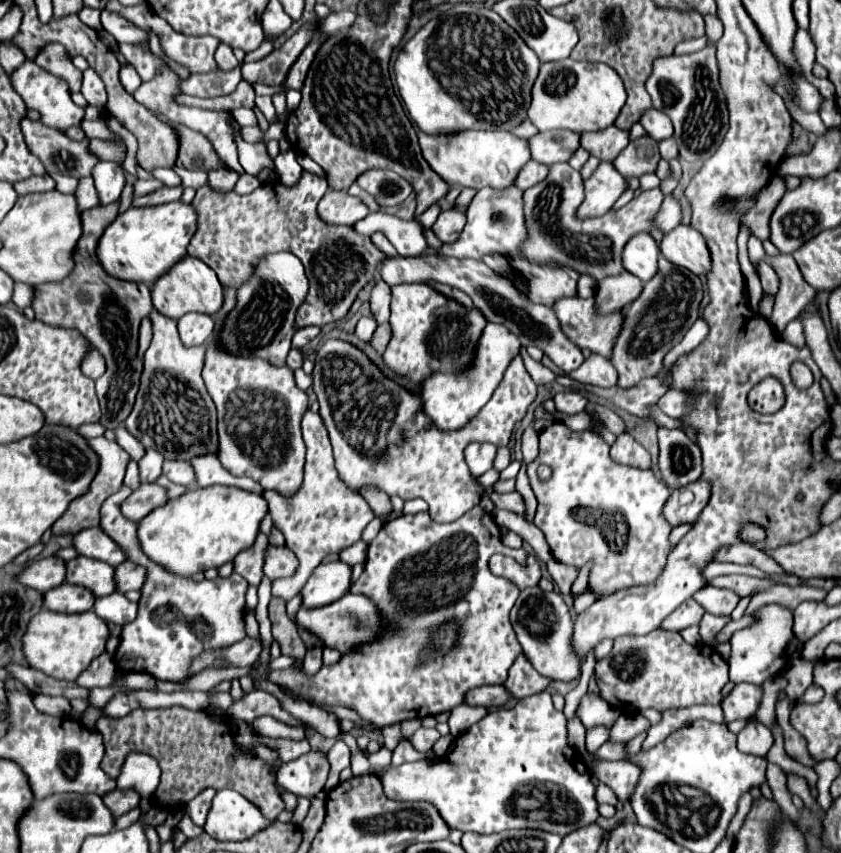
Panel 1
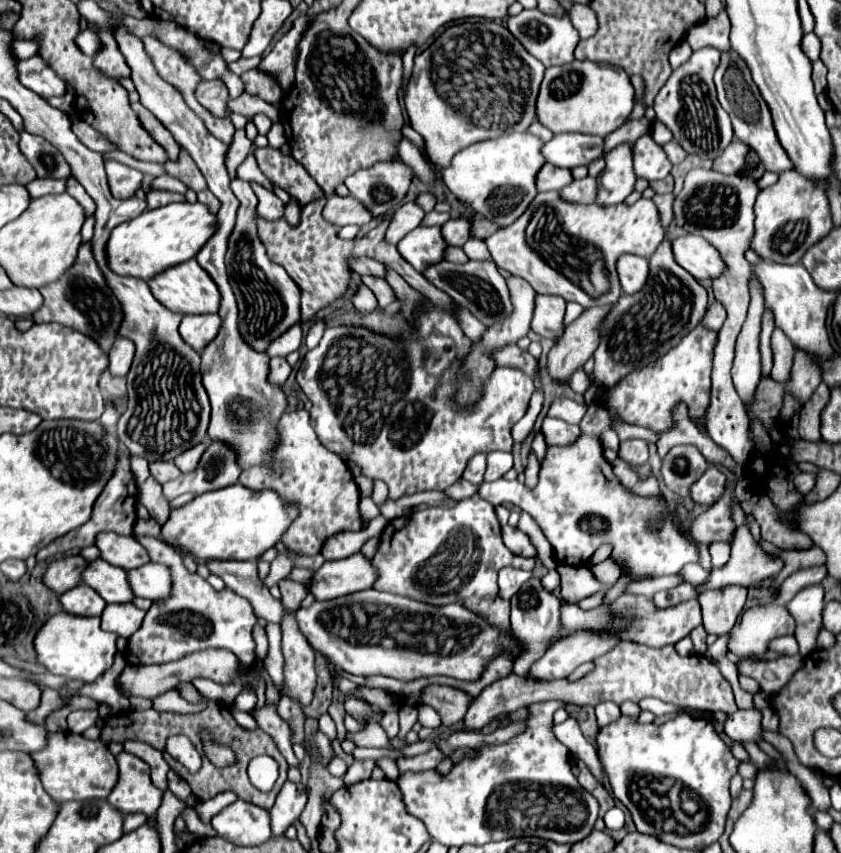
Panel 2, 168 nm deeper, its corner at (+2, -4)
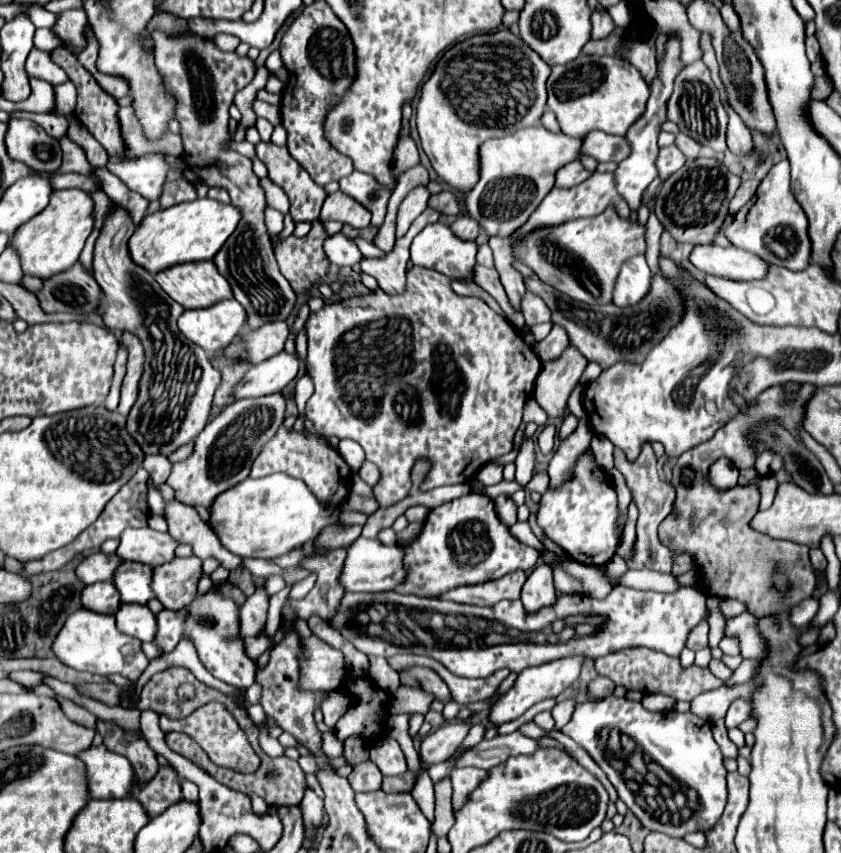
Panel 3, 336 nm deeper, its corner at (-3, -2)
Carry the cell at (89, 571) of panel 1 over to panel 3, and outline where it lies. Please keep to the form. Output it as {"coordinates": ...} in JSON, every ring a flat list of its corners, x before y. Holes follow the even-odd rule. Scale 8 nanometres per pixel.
{"coordinates":[[124,561,114,575,114,585,122,595,122,603,148,603,154,599,152,567,144,563]]}

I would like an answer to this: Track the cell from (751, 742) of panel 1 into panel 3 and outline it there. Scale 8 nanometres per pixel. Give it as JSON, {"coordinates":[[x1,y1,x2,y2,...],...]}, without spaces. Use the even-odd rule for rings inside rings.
{"coordinates":[[736,699,736,701,732,701,732,705,726,713,726,727,738,727,748,717,750,717,750,703,744,699]]}

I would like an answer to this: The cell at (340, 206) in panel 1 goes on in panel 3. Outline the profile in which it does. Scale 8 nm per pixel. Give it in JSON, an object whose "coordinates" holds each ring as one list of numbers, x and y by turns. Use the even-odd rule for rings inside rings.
{"coordinates":[[336,191,326,197,326,201,322,205,320,219,324,219,324,221,334,219,334,221,350,225,354,229,364,229,370,225,368,211,342,191]]}

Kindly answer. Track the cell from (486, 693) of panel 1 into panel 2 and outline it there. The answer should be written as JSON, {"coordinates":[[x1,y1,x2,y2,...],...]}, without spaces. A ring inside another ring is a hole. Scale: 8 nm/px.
{"coordinates":[[429,685,423,691,423,703,431,705,441,715,441,725,451,727,459,721,463,721,473,697,461,689,455,687,443,687,443,685]]}

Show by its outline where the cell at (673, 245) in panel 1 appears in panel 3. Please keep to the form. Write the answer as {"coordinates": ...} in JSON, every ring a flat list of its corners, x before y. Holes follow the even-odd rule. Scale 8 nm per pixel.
{"coordinates":[[696,245,690,255,690,261,704,273,732,281,764,279,768,273,768,263,764,259,738,247]]}

